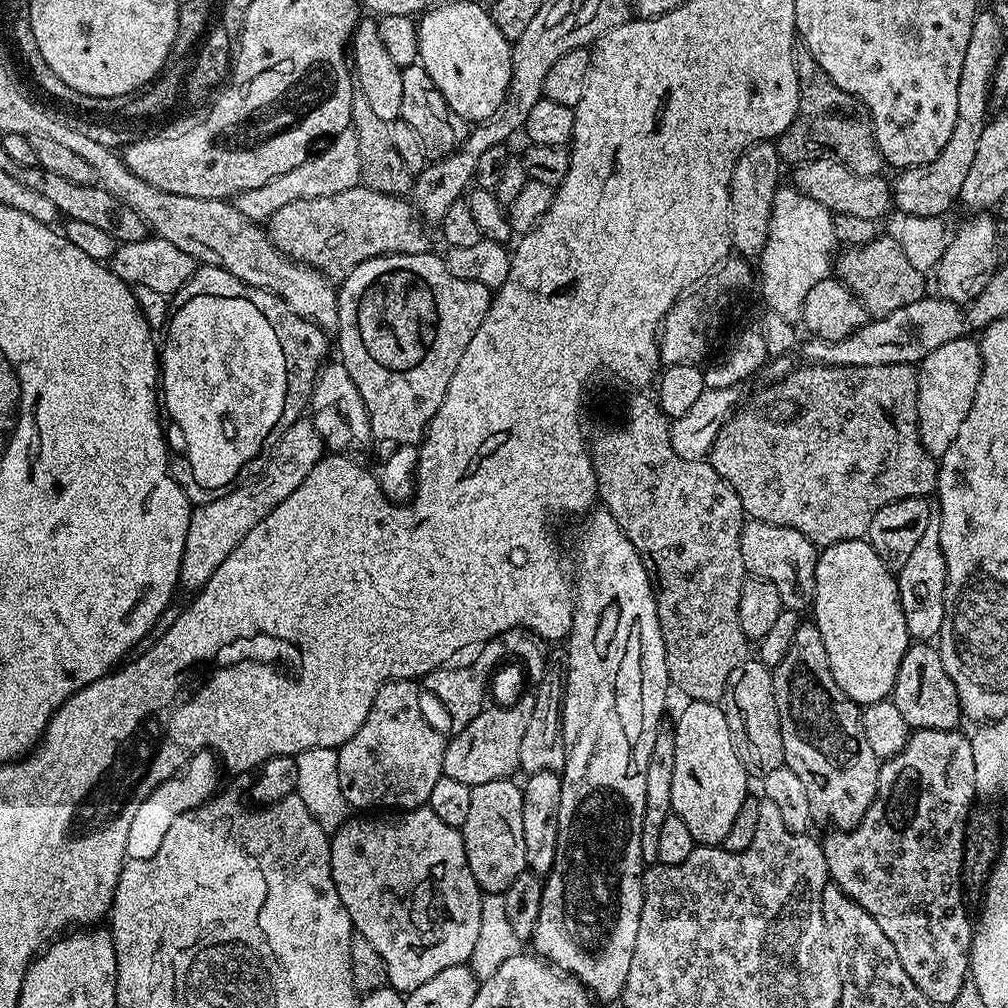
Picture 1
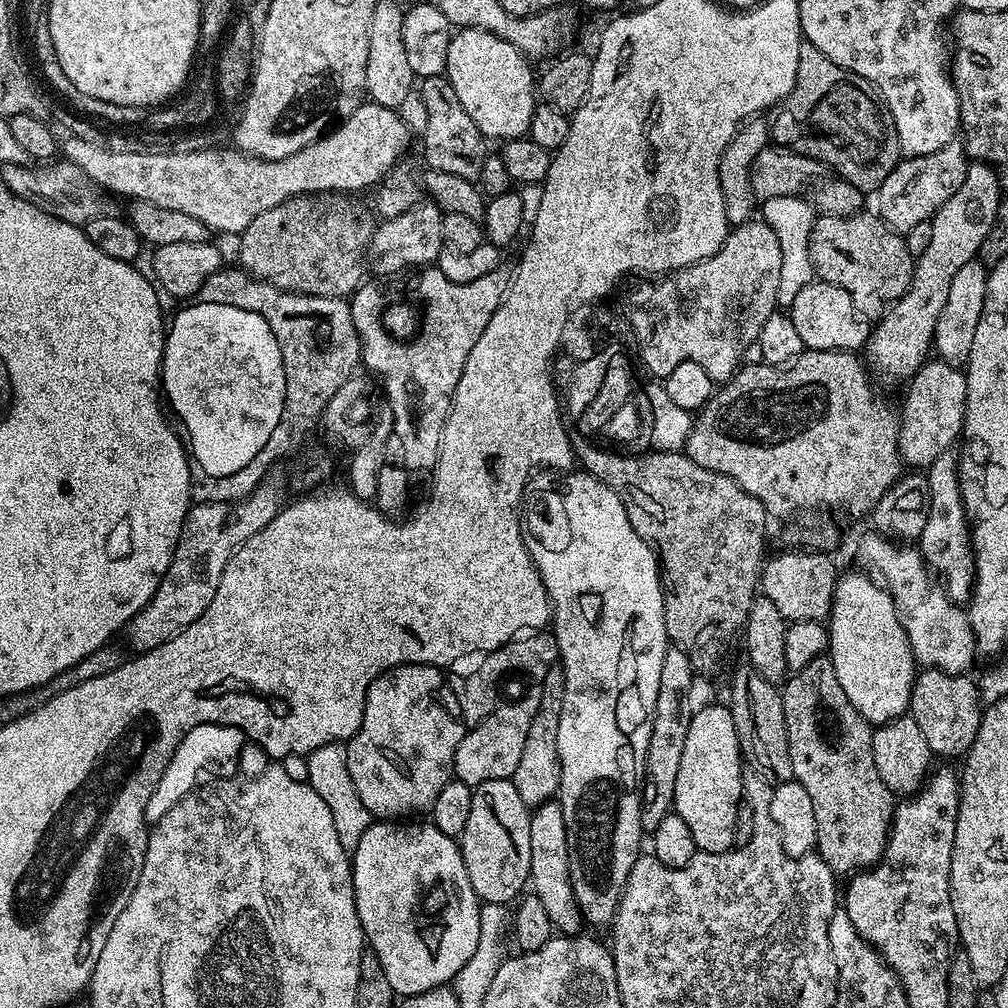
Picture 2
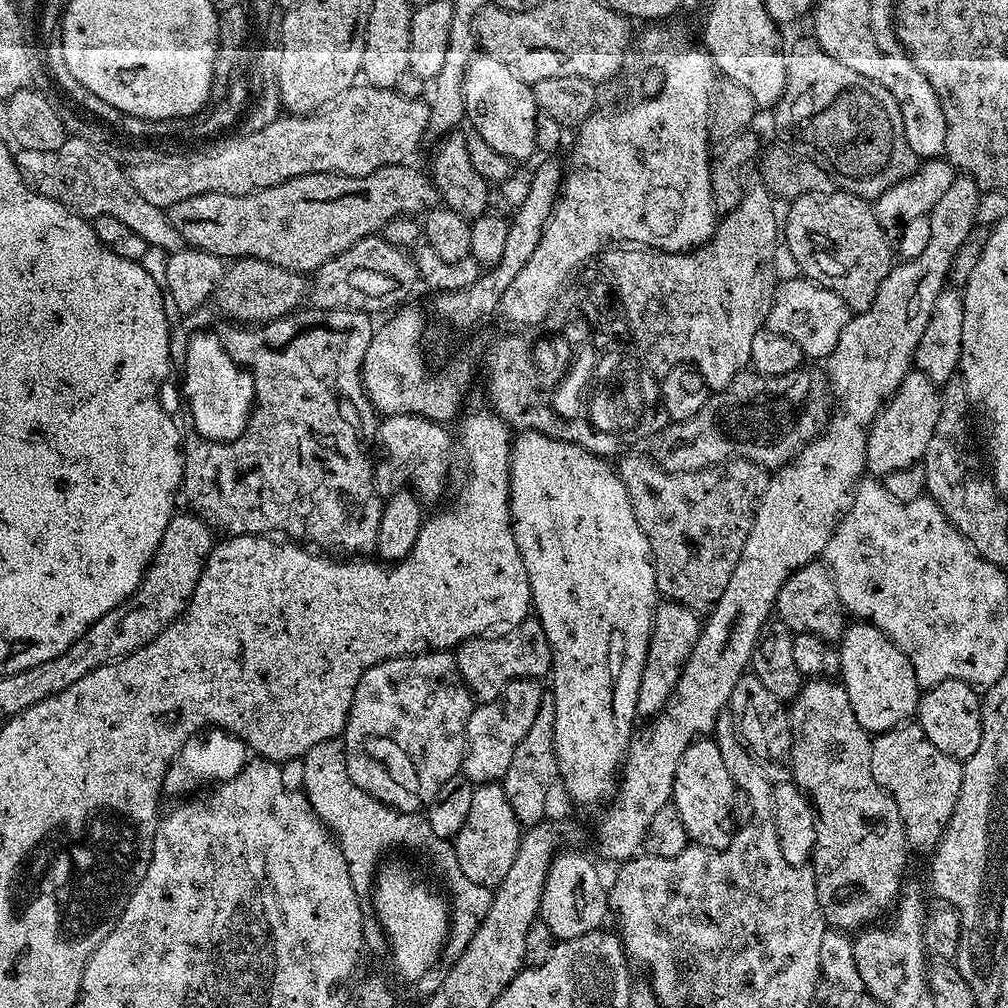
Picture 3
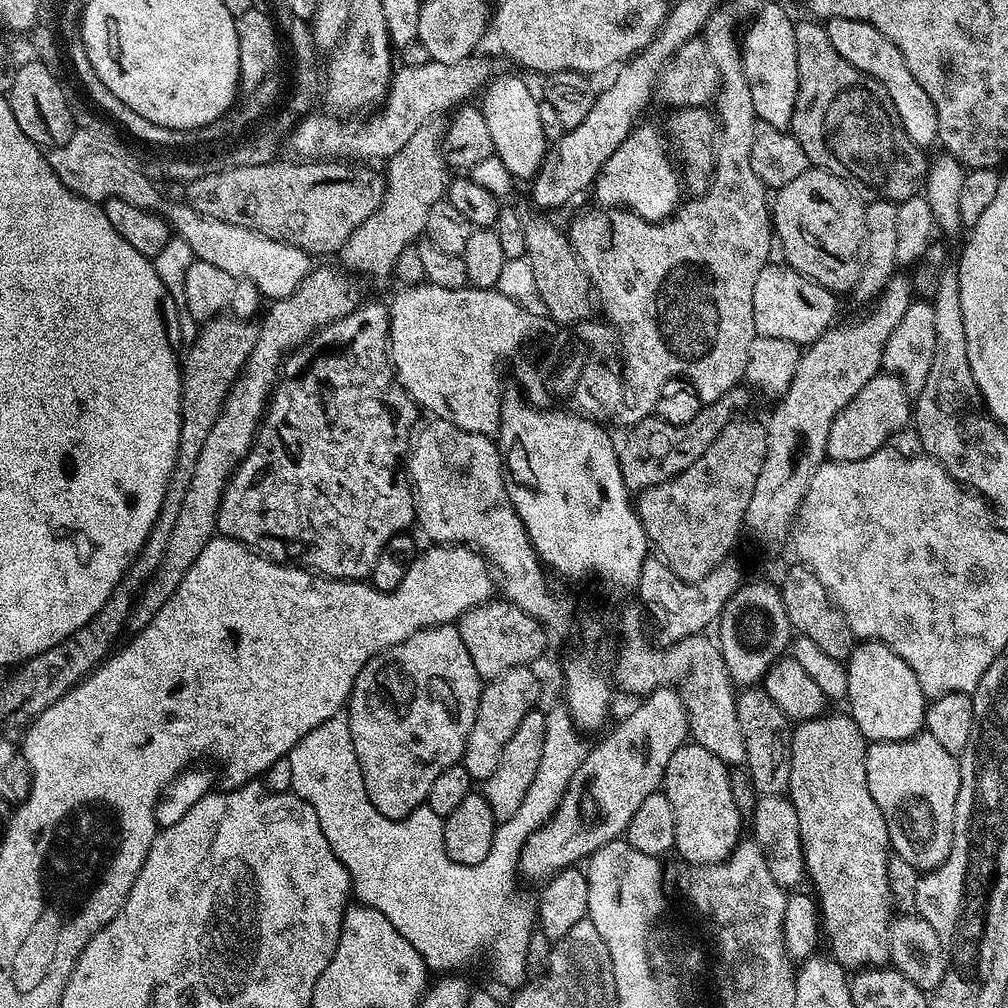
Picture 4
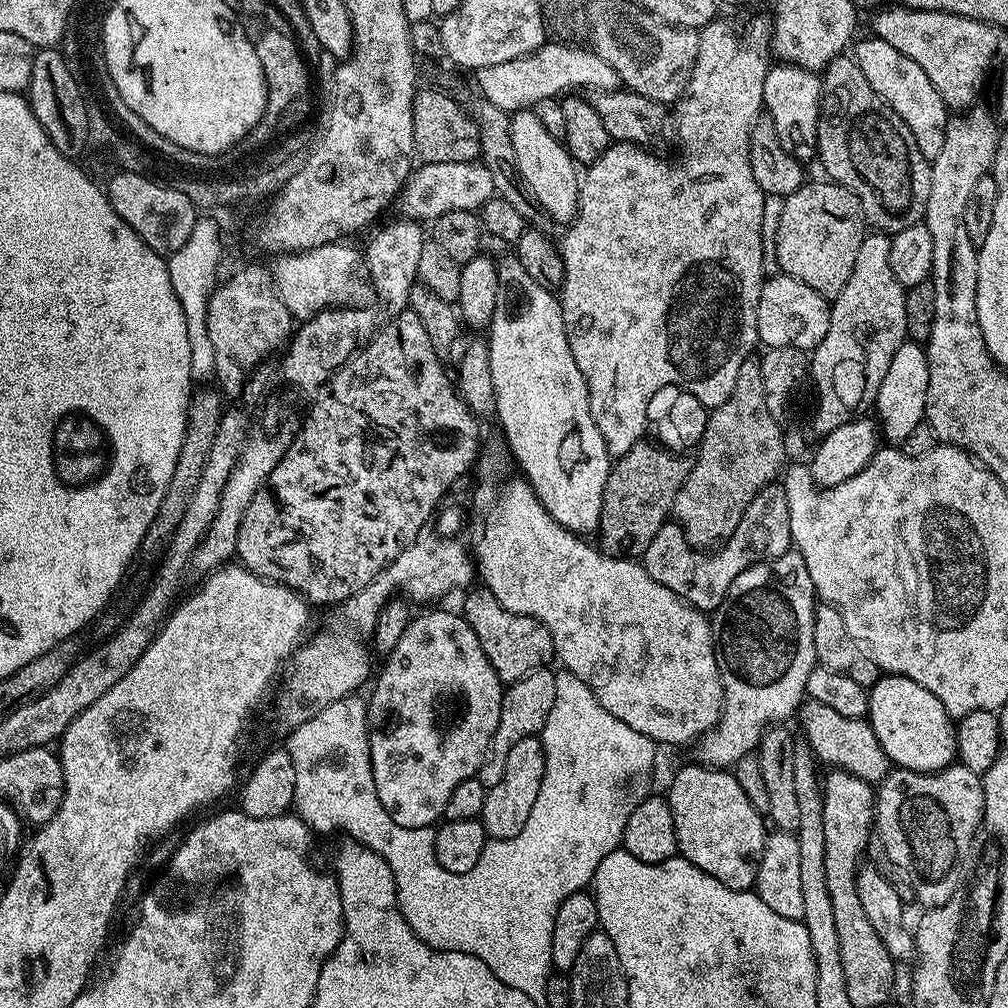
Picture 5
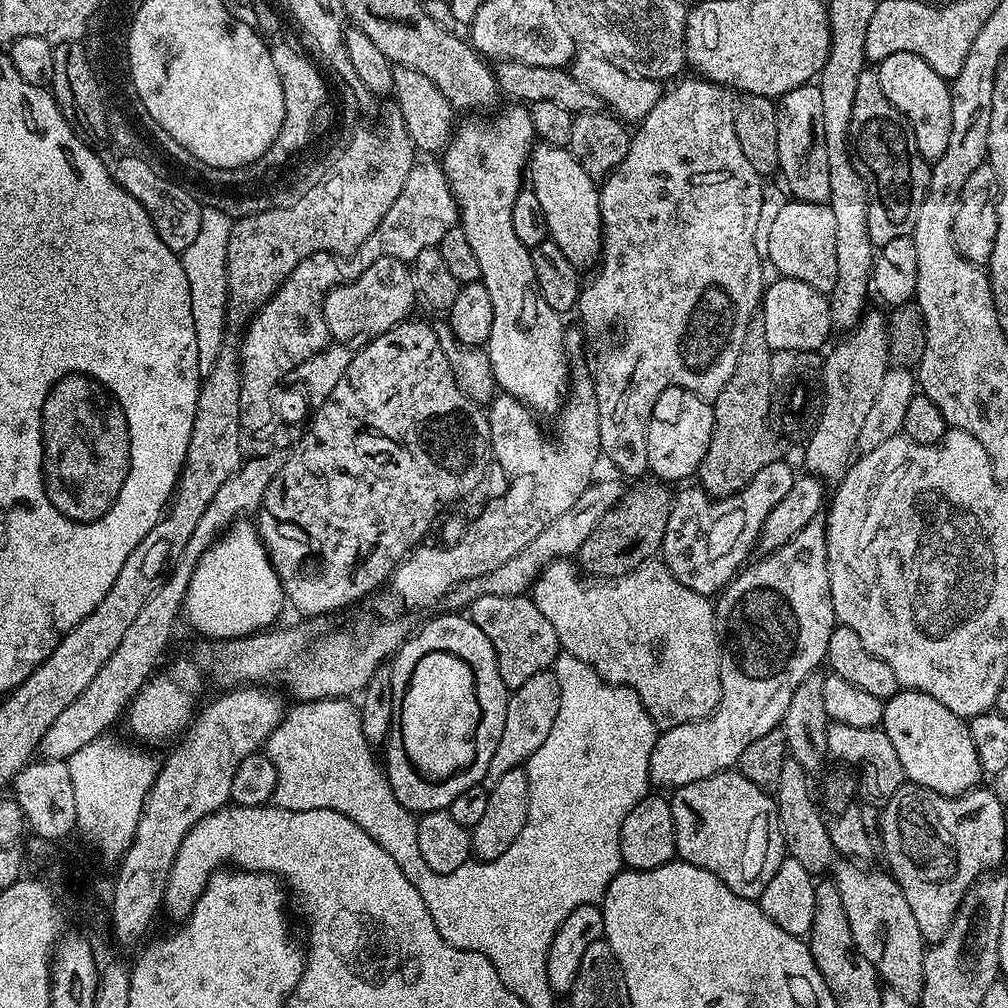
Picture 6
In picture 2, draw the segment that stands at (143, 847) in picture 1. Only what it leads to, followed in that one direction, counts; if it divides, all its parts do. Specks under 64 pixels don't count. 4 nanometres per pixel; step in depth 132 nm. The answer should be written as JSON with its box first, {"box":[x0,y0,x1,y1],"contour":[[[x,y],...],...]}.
{"box":[146,723,246,824],"contour":[[[202,723],[194,730],[187,733],[178,744],[170,765],[166,766],[158,786],[147,802],[146,819],[150,824],[155,824],[165,816],[167,811],[193,791],[199,783],[200,774],[209,770],[210,775],[217,779],[231,779],[237,772],[238,760],[246,737],[240,728],[230,727],[228,724]]]}

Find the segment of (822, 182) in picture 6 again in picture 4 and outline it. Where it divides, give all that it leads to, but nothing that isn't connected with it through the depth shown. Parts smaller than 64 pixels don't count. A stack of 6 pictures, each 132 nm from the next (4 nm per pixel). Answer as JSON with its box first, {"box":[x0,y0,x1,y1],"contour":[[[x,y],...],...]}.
{"box":[744,4,800,126],"contour":[[[775,4],[763,9],[755,20],[744,36],[744,76],[752,87],[752,106],[755,115],[765,125],[788,126],[793,123],[797,111],[796,99],[800,96],[798,46],[794,36],[796,24]]]}

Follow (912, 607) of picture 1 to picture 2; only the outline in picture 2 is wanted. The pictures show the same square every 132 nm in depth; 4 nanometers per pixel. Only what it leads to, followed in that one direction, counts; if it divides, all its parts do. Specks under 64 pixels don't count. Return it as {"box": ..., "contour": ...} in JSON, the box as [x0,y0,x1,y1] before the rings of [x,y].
{"box":[918,450,976,604],"contour":[[[949,450],[938,454],[938,458],[934,458],[926,470],[926,475],[930,482],[930,518],[926,518],[926,530],[922,530],[918,541],[920,555],[942,581],[948,597],[964,604],[974,591],[976,556],[972,552],[970,525],[964,514],[964,499],[960,493],[960,461],[957,453]]]}

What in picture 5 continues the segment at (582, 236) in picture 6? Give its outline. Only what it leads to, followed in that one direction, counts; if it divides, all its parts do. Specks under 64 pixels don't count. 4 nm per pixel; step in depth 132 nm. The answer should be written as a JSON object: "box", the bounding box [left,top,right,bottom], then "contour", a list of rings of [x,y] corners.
{"box":[510,110,581,226],"contour":[[[525,110],[511,113],[510,142],[514,142],[516,171],[524,181],[524,187],[546,210],[546,214],[557,225],[567,226],[576,219],[581,173],[561,141],[546,131],[546,126],[538,122],[535,111]]]}

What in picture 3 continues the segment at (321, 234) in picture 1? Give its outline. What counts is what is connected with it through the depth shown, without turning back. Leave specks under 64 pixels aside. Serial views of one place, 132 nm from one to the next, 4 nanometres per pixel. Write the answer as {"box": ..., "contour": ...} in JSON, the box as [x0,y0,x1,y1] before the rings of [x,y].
{"box":[214,256,310,326],"contour":[[[246,256],[233,259],[225,267],[224,276],[216,286],[214,304],[216,300],[217,306],[241,325],[259,326],[282,316],[291,316],[309,296],[310,280],[305,273],[291,272],[282,266],[274,266],[265,260]]]}

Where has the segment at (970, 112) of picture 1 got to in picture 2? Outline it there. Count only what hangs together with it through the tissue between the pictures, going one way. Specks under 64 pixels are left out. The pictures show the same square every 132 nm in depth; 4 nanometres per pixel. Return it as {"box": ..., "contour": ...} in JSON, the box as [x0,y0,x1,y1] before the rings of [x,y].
{"box":[878,139,970,234],"contour":[[[963,139],[951,140],[942,150],[934,150],[934,154],[922,154],[901,159],[900,163],[886,174],[886,182],[878,190],[880,209],[878,215],[888,227],[895,232],[906,234],[918,222],[931,220],[934,213],[962,186],[962,178],[966,178],[966,170],[970,157],[964,151]]]}

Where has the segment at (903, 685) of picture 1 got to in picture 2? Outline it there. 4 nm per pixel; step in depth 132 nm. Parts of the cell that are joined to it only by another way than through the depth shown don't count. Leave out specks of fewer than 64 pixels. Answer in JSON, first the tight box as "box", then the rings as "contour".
{"box":[910,668,982,757],"contour":[[[924,668],[917,675],[915,682],[912,683],[912,703],[910,705],[910,714],[914,722],[918,722],[918,730],[926,737],[926,742],[930,750],[937,757],[957,756],[963,757],[972,748],[974,738],[978,734],[978,726],[982,715],[982,693],[975,679],[971,680],[971,675],[961,674],[952,676],[949,672],[943,672],[937,668]]]}

